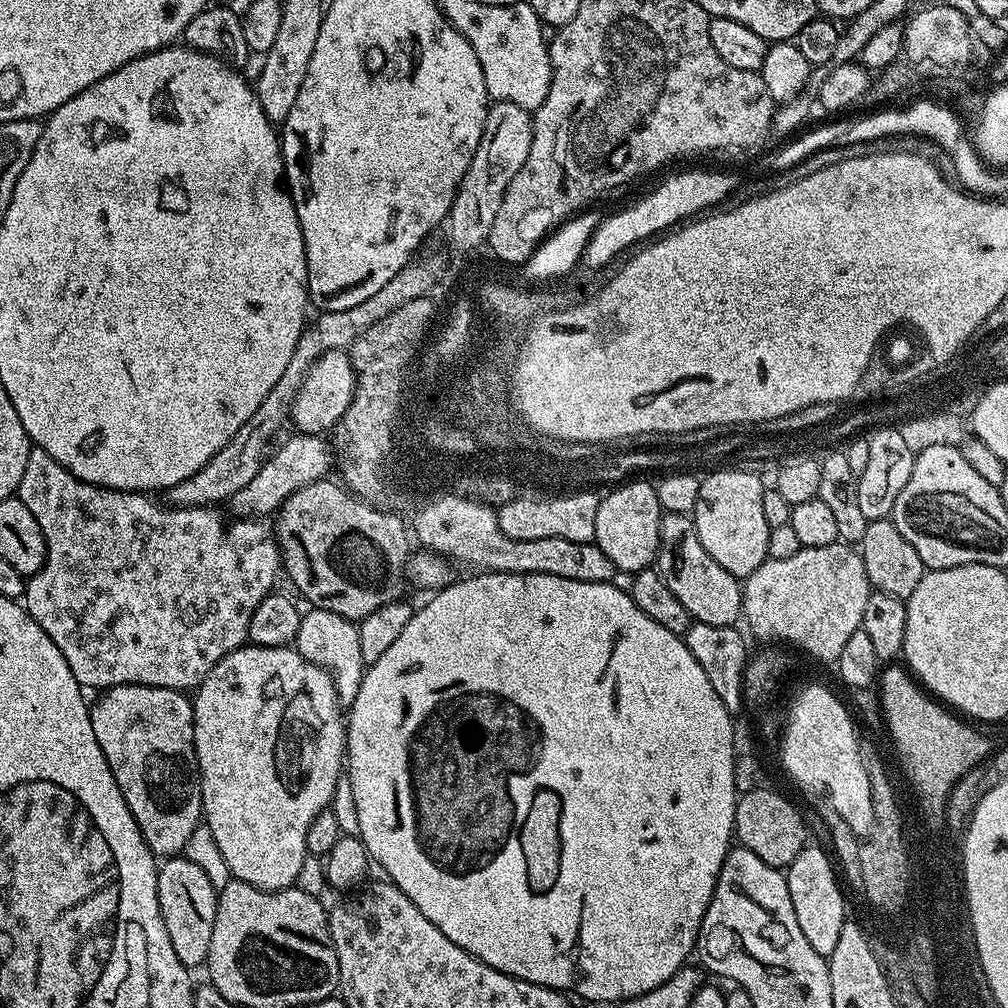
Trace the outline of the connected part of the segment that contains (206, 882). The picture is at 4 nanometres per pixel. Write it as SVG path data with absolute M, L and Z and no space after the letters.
M181 854L165 859L157 867L156 881L158 882L158 906L162 910L162 922L166 926L166 934L170 934L170 946L174 946L174 954L178 954L178 962L189 970L203 965L210 954L210 938L214 935L214 914L216 913L216 898L218 889L212 885L210 878L199 866L194 866L188 857Z

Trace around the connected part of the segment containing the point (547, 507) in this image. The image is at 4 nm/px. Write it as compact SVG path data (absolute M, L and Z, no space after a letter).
M588 490L582 497L559 501L549 501L543 495L536 497L536 500L535 495L524 495L519 500L506 502L496 508L498 526L502 526L502 534L506 534L506 538L518 542L530 542L534 538L570 538L570 542L591 544L596 539L594 522L598 519L601 501L601 497L594 493Z

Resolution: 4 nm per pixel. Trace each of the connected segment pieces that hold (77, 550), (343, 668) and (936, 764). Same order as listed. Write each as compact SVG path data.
M35 446L30 450L30 458L26 458L26 470L22 473L18 499L26 506L26 510L30 510L30 514L34 514L34 522L38 522L38 526L42 530L44 541L48 547L48 556L44 559L44 567L41 568L39 572L35 572L33 576L27 577L22 597L24 609L28 611L30 618L34 618L34 622L38 622L38 626L42 626L42 630L46 630L46 634L50 634L50 642L54 642L54 646L58 646L58 650L62 650L62 654L66 658L70 670L74 670L74 678L80 683L81 688L85 690L91 690L91 688L96 688L95 690L107 690L114 686L122 686L123 684L145 684L146 686L154 686L155 688L175 688L177 690L195 690L199 688L200 683L206 678L208 671L210 671L219 660L226 658L226 654L230 654L248 640L250 618L254 618L254 610L258 610L258 602L262 602L262 598L266 598L270 595L273 589L277 587L276 579L282 576L280 545L276 542L276 534L271 523L265 522L260 518L227 518L228 520L224 520L225 513L223 511L220 513L220 510L212 506L202 508L177 508L175 506L169 506L164 502L159 504L159 502L156 501L159 499L142 492L119 492L113 488L101 488L99 484L91 484L85 480L78 479L74 474L70 474L70 470L66 470L58 462L54 462L54 458L50 458L50 454L46 454L46 450Z
M321 608L307 609L300 617L295 648L300 656L306 658L311 664L318 665L334 673L336 696L343 707L351 707L357 697L358 687L366 671L362 658L362 648L359 645L359 627L351 620L334 614L333 611Z
M896 666L885 667L888 669L879 673L878 708L880 712L884 711L884 720L892 734L892 748L902 757L905 768L908 768L908 776L912 776L912 784L916 784L916 792L920 792L924 808L928 808L928 812L940 812L940 804L945 805L960 779L974 766L988 759L988 740L978 729L971 728L967 719L961 718L939 699L929 695L907 667L892 667Z

